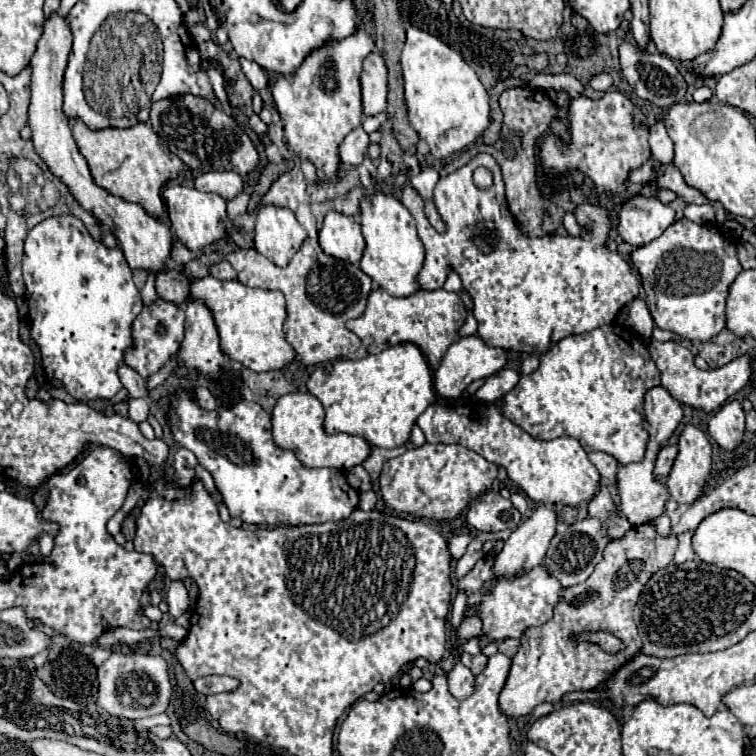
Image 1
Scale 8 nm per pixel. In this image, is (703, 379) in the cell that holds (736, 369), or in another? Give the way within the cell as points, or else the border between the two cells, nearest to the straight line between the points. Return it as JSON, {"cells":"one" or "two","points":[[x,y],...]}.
{"cells":"one","points":[[719,375]]}

